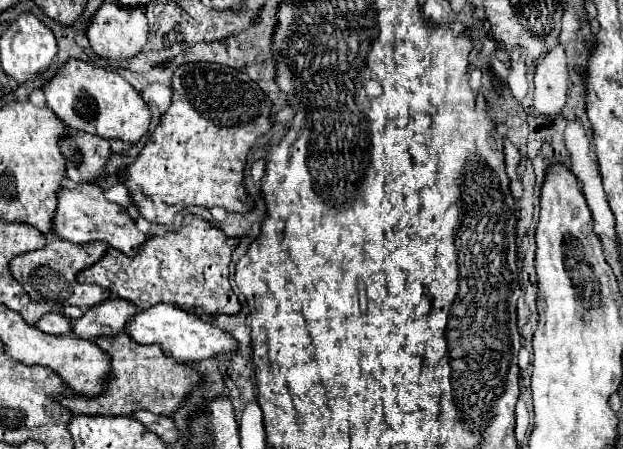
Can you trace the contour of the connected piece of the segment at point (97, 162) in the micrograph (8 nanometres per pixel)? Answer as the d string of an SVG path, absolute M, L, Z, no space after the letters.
M69 129L61 141L61 151L67 161L67 177L73 183L93 183L105 177L103 169L111 157L107 139Z

